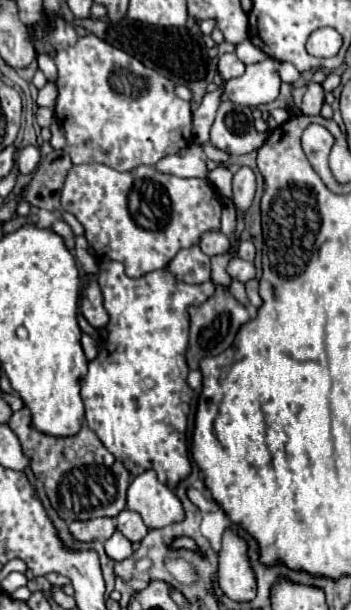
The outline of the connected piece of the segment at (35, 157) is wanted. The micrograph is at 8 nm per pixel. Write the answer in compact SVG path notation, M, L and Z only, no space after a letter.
M33 146L23 148L21 150L21 158L19 158L19 170L21 170L21 174L31 174L37 168L39 160L41 160L41 152L37 148L33 148Z

